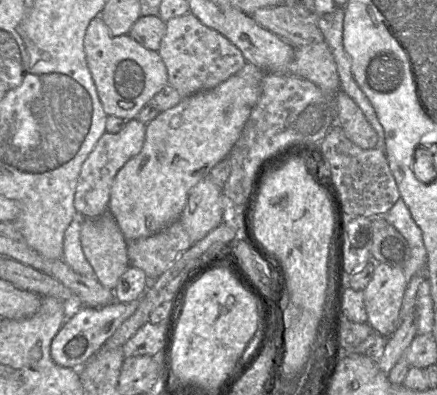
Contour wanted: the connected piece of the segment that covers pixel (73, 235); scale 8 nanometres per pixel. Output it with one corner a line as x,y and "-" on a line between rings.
76,215
64,233
63,257
65,263
76,273
86,277
95,277
95,273
83,253
80,230
83,217

